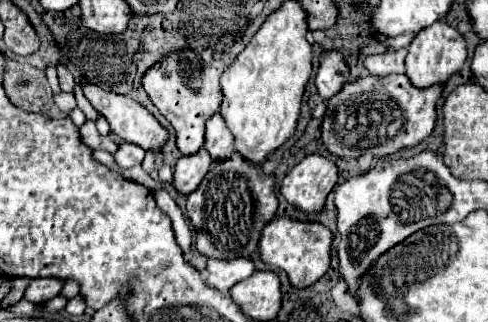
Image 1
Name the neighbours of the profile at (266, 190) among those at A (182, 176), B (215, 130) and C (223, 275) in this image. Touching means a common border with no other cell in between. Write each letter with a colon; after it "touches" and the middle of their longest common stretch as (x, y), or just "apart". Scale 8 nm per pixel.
A: touches (201, 180)
B: touches (224, 159)
C: touches (229, 259)

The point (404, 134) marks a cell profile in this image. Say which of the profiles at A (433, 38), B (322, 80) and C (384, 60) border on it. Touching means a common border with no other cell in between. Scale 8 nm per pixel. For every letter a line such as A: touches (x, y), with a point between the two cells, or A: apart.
A: touches (417, 86)
B: touches (338, 91)
C: touches (387, 74)

